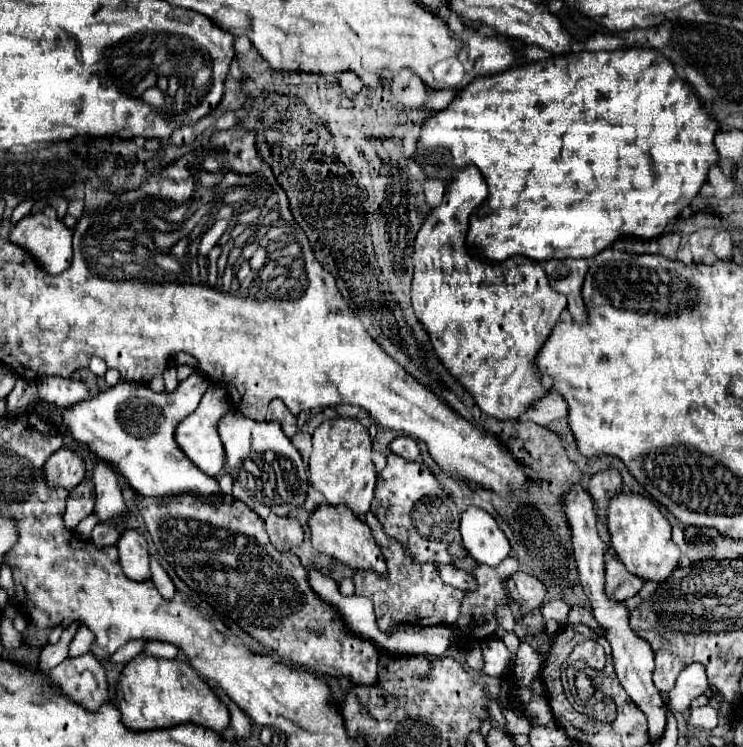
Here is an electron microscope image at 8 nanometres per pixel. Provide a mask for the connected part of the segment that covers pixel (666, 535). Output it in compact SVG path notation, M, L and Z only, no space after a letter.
M618 492L608 506L608 532L610 548L624 562L624 566L640 578L662 582L678 566L682 552L672 542L670 522L662 516L658 506L650 498L642 498L634 492Z

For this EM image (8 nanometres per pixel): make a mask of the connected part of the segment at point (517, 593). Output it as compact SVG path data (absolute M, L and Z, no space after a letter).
M526 572L512 574L506 580L506 590L508 590L508 596L526 610L540 608L544 602L544 594L546 594L544 584Z

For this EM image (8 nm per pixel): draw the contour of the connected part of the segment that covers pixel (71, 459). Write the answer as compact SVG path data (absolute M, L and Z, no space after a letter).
M62 446L46 460L44 474L46 474L48 486L54 486L54 488L62 486L66 490L72 490L86 476L86 462L72 448Z

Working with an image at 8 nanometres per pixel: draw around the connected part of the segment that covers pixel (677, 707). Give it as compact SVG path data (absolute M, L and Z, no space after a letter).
M690 664L686 670L680 672L674 688L668 692L666 708L670 712L686 712L690 702L708 690L706 672L700 664Z

